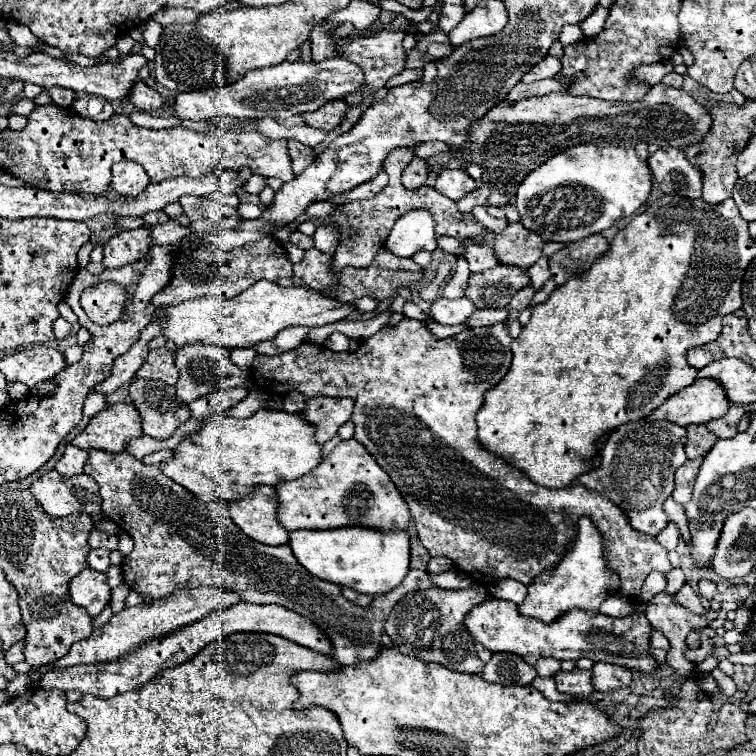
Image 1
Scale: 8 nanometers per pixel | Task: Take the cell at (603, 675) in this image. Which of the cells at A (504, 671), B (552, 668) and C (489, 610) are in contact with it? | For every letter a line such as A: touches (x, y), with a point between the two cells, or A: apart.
A: apart
B: apart
C: touches (613, 663)

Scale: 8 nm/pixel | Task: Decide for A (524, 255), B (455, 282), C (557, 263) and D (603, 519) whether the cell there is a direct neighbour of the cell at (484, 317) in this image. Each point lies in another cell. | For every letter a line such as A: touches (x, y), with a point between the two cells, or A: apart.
A: apart
B: apart
C: apart
D: touches (486, 325)

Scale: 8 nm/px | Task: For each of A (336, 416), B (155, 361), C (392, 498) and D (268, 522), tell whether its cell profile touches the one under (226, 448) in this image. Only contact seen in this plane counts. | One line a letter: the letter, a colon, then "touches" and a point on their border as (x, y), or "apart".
A: touches (312, 428)
B: apart
C: touches (300, 475)
D: touches (251, 490)

